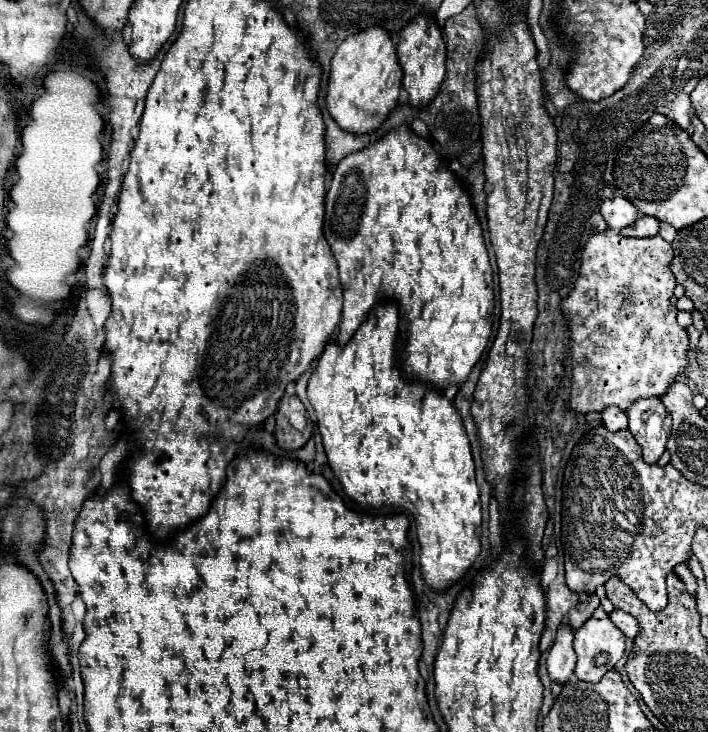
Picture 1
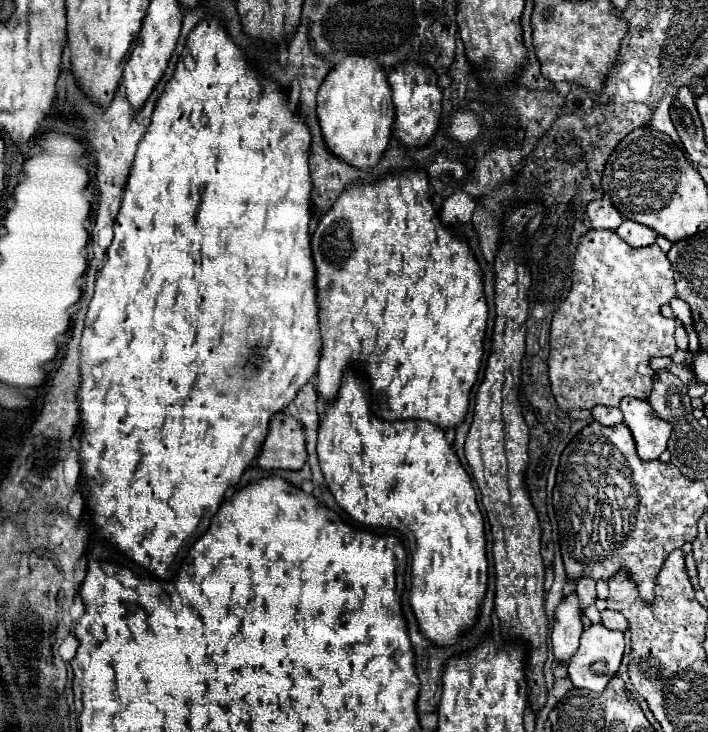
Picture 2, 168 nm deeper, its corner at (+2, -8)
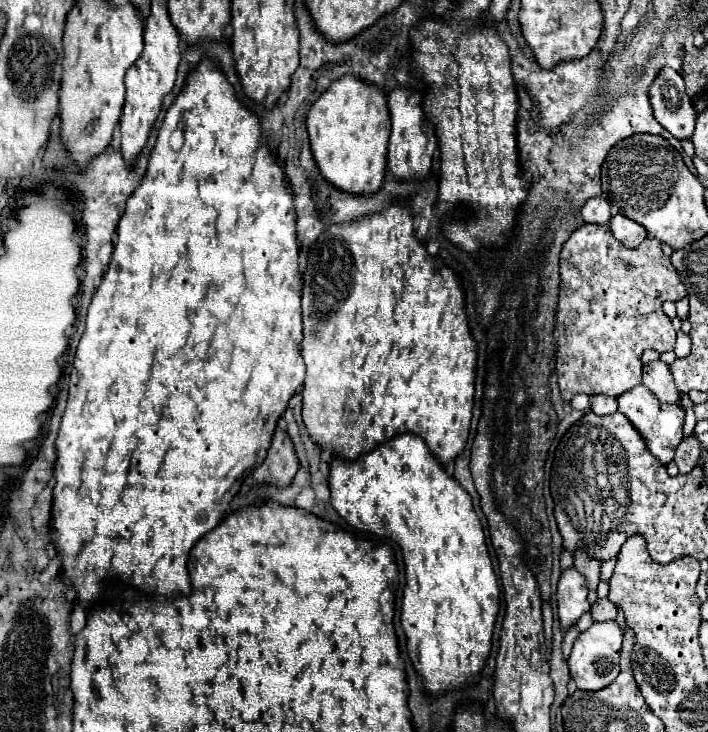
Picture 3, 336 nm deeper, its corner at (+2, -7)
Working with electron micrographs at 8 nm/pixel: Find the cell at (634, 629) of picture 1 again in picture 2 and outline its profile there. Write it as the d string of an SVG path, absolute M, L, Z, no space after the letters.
M604 610L604 612L600 612L600 616L602 616L602 624L606 626L606 628L610 628L610 630L620 630L620 632L626 632L626 628L628 628L628 622L624 620L624 616L620 614L620 612L616 612L616 610Z

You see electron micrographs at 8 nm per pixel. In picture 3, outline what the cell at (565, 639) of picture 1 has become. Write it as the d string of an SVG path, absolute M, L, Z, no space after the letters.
M572 567L566 569L558 581L558 619L560 619L560 629L568 631L572 625L578 623L578 619L590 609L586 601L588 589L584 583L584 577Z

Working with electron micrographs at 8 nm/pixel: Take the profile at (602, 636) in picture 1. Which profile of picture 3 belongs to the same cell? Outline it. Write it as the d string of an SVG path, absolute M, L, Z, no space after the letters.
M604 621L594 623L590 629L582 631L578 639L574 641L572 653L568 657L570 675L576 681L578 689L582 691L600 691L608 687L620 673L618 661L620 661L620 649L622 649L622 629L616 621Z

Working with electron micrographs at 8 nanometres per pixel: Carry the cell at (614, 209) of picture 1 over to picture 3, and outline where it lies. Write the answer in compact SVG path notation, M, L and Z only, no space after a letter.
M594 197L594 199L588 199L582 209L580 209L580 215L586 223L596 223L596 225L604 225L612 219L612 207L606 199L602 197Z

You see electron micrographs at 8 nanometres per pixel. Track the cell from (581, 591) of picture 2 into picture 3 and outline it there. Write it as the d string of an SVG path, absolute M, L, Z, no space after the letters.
M580 551L574 555L574 567L584 575L588 589L594 591L600 583L600 561L596 561L596 559L592 559Z

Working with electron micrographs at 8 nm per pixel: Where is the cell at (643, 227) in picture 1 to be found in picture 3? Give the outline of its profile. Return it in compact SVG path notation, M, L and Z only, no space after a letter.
M616 215L612 217L612 221L608 223L610 225L610 231L612 235L626 247L638 247L646 237L648 237L648 231L642 227L642 225L636 225L634 221L626 219L624 215Z

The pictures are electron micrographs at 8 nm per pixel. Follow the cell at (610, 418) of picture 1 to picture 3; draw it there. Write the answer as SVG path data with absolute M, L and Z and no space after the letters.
M592 395L590 397L590 403L592 403L592 411L596 415L610 415L616 411L616 399L612 397L604 397L604 395Z

